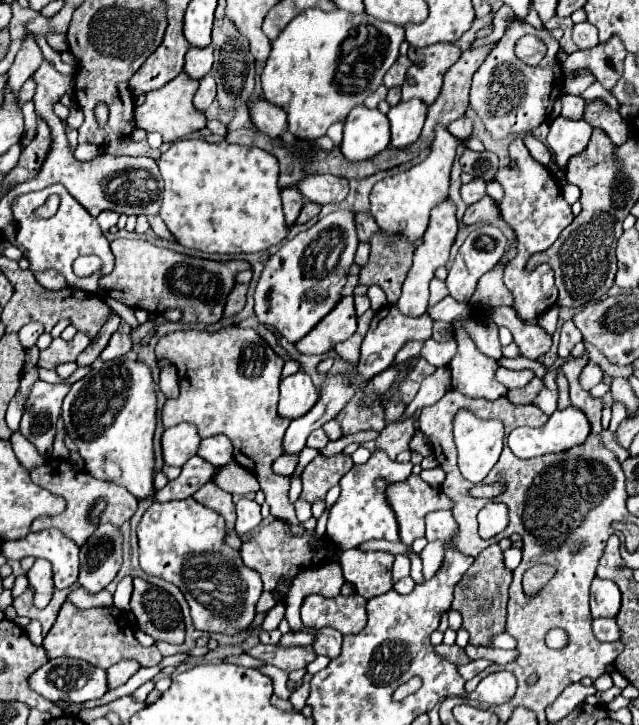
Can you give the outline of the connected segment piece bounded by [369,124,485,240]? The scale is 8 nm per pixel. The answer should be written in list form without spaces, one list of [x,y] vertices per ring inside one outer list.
[[[437,124],[437,126],[435,126],[435,138],[433,138],[433,142],[431,142],[431,146],[429,146],[431,152],[429,152],[429,156],[427,156],[423,162],[411,166],[411,168],[405,170],[403,174],[395,174],[395,176],[383,178],[381,182],[377,182],[377,184],[373,186],[371,198],[369,198],[369,200],[371,200],[371,214],[373,214],[375,220],[379,222],[379,228],[381,228],[381,230],[391,232],[391,234],[403,234],[403,236],[409,238],[409,240],[417,240],[417,238],[421,238],[421,236],[425,234],[427,224],[429,224],[429,212],[431,212],[431,208],[433,208],[435,204],[447,200],[447,192],[449,192],[449,172],[451,172],[451,166],[453,166],[453,160],[455,160],[455,150],[457,150],[457,147],[463,142],[473,151],[480,152],[485,150],[485,147],[479,139],[470,137],[467,140],[459,140],[459,138],[451,136],[451,132],[447,132],[447,126],[439,126],[439,124]]]

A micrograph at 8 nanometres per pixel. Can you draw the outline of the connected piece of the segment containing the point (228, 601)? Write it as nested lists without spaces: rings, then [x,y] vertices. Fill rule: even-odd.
[[[193,498],[153,502],[137,528],[137,536],[143,572],[175,584],[185,594],[197,630],[237,636],[251,626],[263,584],[259,574],[243,564],[241,554],[225,542],[223,516]]]

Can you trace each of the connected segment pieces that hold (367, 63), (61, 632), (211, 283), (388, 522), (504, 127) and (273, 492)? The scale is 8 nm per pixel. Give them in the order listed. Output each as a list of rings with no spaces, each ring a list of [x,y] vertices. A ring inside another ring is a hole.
[[[307,8],[287,28],[277,36],[275,42],[271,42],[271,54],[265,62],[261,84],[263,94],[269,102],[283,108],[287,114],[287,130],[297,138],[321,138],[325,136],[327,128],[343,120],[349,110],[357,104],[363,104],[363,100],[381,86],[385,72],[393,66],[393,62],[399,56],[399,46],[405,40],[403,28],[379,22],[377,18],[369,14],[349,14],[343,10],[331,10],[323,12],[321,8]]]
[[[65,602],[57,622],[49,630],[49,634],[43,640],[43,648],[47,652],[47,658],[79,658],[99,668],[109,668],[117,664],[119,660],[137,660],[141,666],[157,666],[161,662],[161,652],[157,646],[141,646],[135,638],[135,632],[127,620],[127,614],[115,606],[105,608],[89,608],[81,610],[75,608],[71,602]]]
[[[117,238],[111,242],[111,250],[115,254],[115,270],[101,278],[101,286],[107,290],[107,294],[131,308],[143,308],[157,314],[169,308],[181,308],[183,324],[219,322],[223,316],[225,298],[235,286],[235,274],[249,270],[249,264],[243,260],[211,262],[171,252],[167,248],[157,248],[141,238]]]
[[[375,450],[365,464],[353,466],[339,482],[341,496],[339,496],[337,504],[331,508],[329,522],[327,522],[327,536],[341,550],[355,548],[361,542],[367,542],[373,538],[385,538],[389,542],[397,542],[399,540],[399,524],[395,520],[395,512],[391,512],[391,506],[387,504],[385,490],[381,492],[375,488],[375,480],[383,478],[383,480],[387,480],[387,486],[397,484],[397,482],[407,480],[407,476],[411,476],[411,468],[413,468],[411,462],[401,464],[397,460],[389,460],[389,456],[383,450]]]
[[[511,22],[505,36],[491,50],[487,60],[473,76],[471,86],[471,108],[479,114],[485,128],[493,138],[505,138],[509,134],[521,134],[535,130],[541,122],[549,120],[555,98],[565,84],[565,72],[557,60],[559,42],[549,34],[549,30],[537,30],[523,22]],[[523,34],[533,34],[547,44],[547,54],[537,66],[527,66],[515,56],[515,44]]]
[[[225,326],[217,332],[191,330],[191,328],[173,332],[159,340],[155,352],[157,358],[167,358],[169,362],[175,364],[181,386],[179,398],[167,400],[163,406],[163,426],[171,428],[181,422],[191,422],[197,426],[201,438],[225,434],[233,444],[235,462],[259,478],[261,490],[265,494],[265,502],[271,506],[271,514],[275,518],[287,520],[293,526],[299,526],[301,522],[297,520],[295,508],[289,502],[289,476],[279,476],[271,470],[273,460],[277,460],[283,454],[283,436],[291,422],[289,418],[281,418],[277,414],[277,384],[281,380],[283,358],[273,352],[273,348],[261,338],[259,332],[241,326]]]

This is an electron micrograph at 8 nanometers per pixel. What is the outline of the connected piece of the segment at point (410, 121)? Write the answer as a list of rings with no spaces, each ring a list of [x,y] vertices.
[[[407,100],[399,102],[387,112],[387,118],[391,122],[391,146],[393,148],[405,148],[413,144],[423,128],[427,116],[427,104],[421,100]]]

